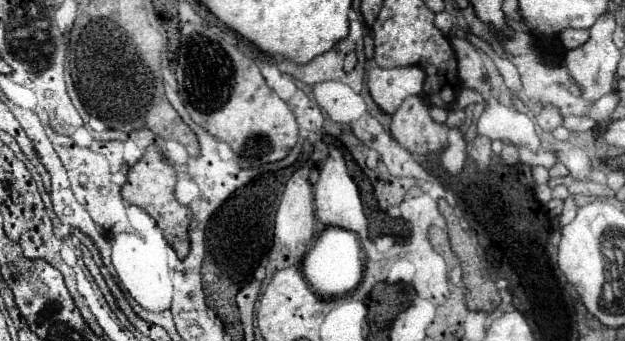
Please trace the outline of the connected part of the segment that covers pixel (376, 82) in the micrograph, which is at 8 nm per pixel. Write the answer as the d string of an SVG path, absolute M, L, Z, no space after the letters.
M418 65L394 69L370 67L368 89L384 113L394 113L394 109L398 109L406 97L412 93L422 93L424 77L426 73Z

